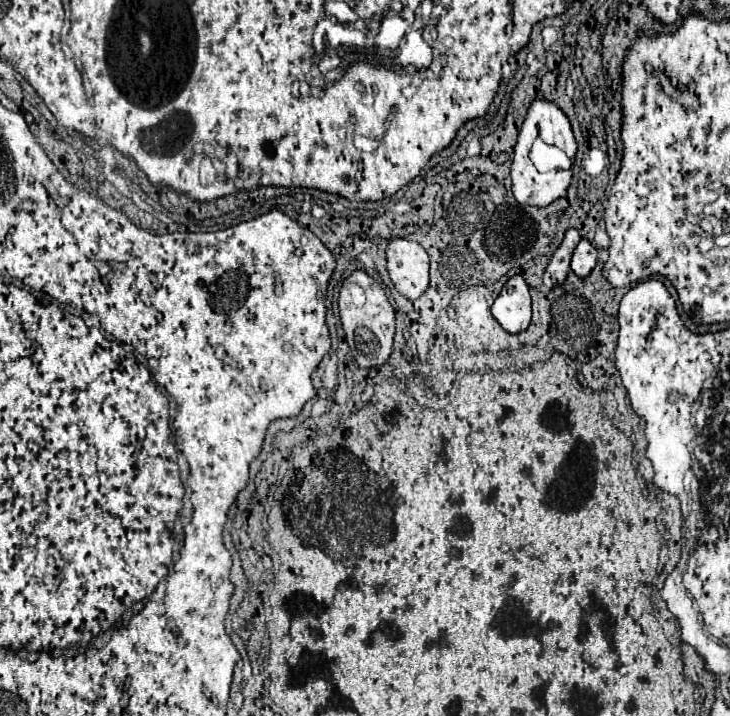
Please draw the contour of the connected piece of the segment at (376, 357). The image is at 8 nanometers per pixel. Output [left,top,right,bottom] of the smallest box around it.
[339,271,395,367]

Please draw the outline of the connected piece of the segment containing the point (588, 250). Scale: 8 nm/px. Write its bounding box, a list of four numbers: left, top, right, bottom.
[571,239,597,277]

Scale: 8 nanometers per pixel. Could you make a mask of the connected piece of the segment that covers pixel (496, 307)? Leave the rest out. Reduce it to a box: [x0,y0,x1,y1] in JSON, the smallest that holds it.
[491,275,531,333]

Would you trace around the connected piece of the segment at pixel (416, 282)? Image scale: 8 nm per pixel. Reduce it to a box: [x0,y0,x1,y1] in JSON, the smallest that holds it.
[387,239,429,299]

